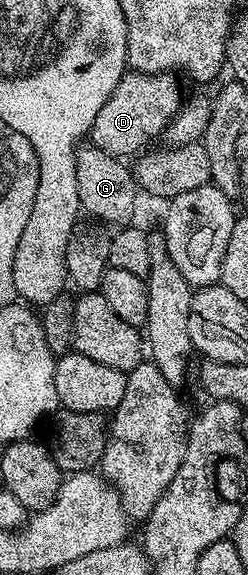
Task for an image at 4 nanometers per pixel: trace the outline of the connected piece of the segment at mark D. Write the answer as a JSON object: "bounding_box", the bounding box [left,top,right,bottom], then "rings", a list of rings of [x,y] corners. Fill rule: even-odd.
{"bounding_box":[89,72,185,158],"rings":[[[124,72],[105,106],[101,106],[101,114],[97,114],[93,122],[89,133],[90,147],[120,158],[142,153],[154,136],[164,135],[167,123],[178,114],[185,99],[185,93],[175,80],[178,79],[166,72]]]}

